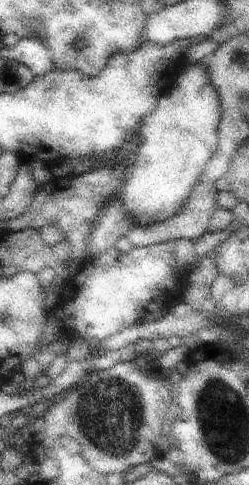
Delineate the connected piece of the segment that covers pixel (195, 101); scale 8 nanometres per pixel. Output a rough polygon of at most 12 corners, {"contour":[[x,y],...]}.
{"contour":[[201,61],[139,121],[119,189],[139,225],[183,207],[213,157],[221,97]]}

